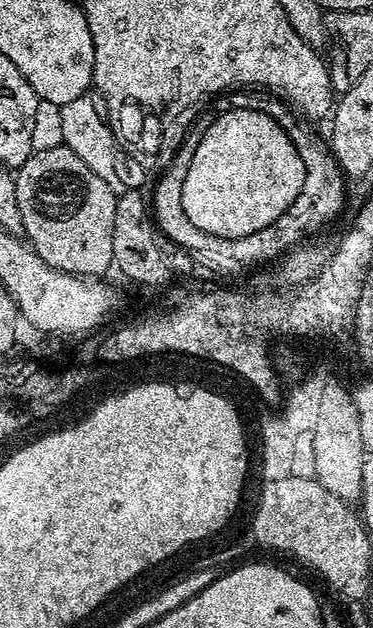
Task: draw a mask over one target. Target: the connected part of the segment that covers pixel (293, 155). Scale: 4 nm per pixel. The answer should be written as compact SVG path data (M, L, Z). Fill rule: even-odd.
M257 107L254 108L234 108L231 112L220 113L203 130L202 137L200 135L197 137L192 154L192 166L188 166L188 174L184 178L184 198L182 199L184 214L188 214L188 218L192 218L194 225L200 226L200 230L204 230L208 234L216 234L220 238L244 238L248 234L256 234L256 230L264 230L264 226L272 226L272 222L276 222L276 218L280 218L280 214L284 214L284 210L288 210L288 206L292 206L292 202L296 202L296 198L304 186L304 174L306 173L304 162L300 160L300 154L291 142L289 134L267 112L261 111Z

